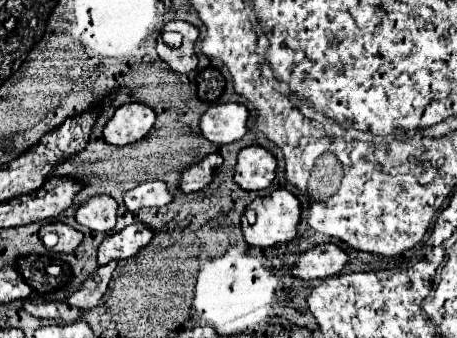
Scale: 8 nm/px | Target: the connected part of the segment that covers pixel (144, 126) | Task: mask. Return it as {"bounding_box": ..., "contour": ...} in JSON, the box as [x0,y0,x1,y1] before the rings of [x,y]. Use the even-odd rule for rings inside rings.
{"bounding_box":[103,103,155,145],"contour":[[[143,103],[121,105],[105,125],[103,137],[111,145],[129,145],[143,139],[155,125],[155,111]]]}

